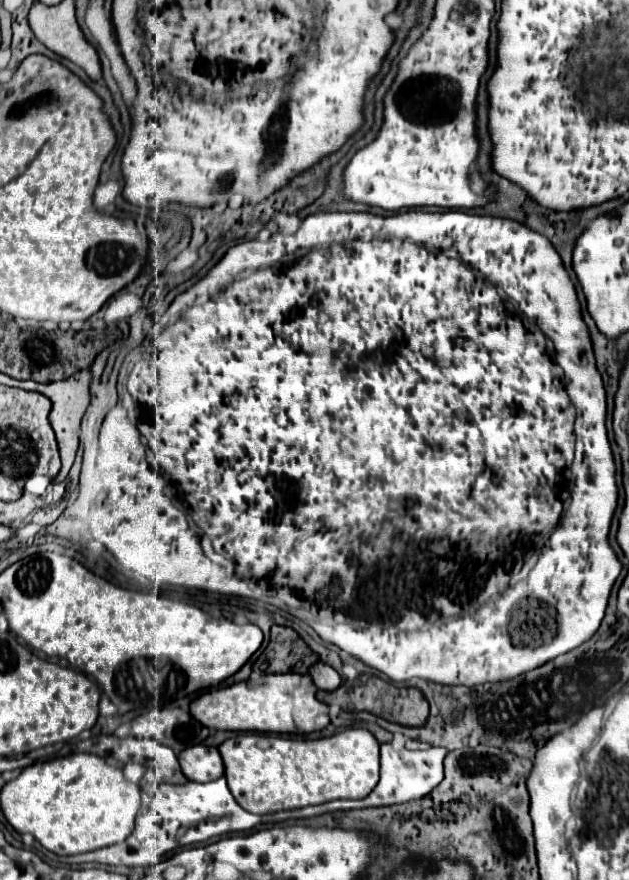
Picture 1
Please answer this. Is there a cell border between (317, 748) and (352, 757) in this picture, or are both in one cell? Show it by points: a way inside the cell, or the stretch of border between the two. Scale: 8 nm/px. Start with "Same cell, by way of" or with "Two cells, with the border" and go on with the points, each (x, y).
Same cell, by way of (321, 747), (334, 757)

